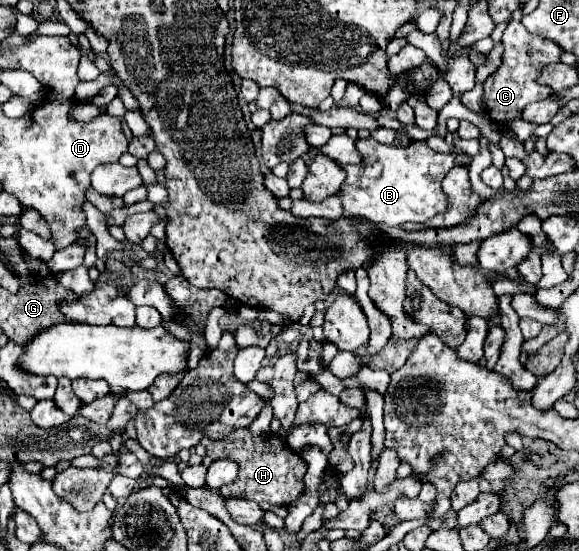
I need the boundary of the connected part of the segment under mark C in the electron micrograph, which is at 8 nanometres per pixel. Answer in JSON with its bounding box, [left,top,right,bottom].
[483,19,563,125]

